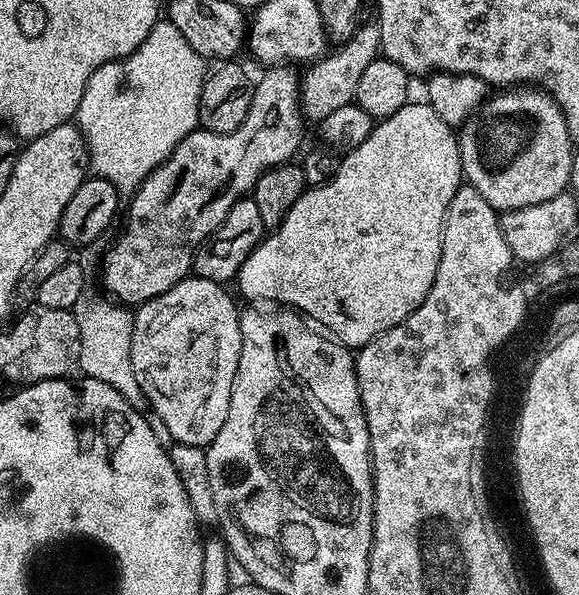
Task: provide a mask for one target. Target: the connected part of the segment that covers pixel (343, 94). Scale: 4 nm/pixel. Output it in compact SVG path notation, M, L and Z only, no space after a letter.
M361 23L352 39L336 50L333 56L325 55L305 67L308 69L300 76L300 107L309 121L322 121L329 114L334 114L334 110L355 101L358 82L366 66L370 66L380 52L380 26L379 23L371 23Z

